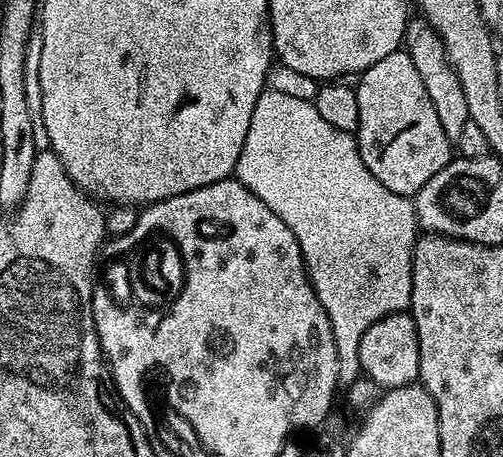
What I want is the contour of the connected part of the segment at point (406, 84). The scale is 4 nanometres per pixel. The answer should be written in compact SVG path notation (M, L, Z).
M400 48L361 71L358 80L356 89L360 116L356 137L364 168L368 168L368 172L372 172L372 176L376 176L376 180L388 188L388 192L407 196L418 194L420 188L424 188L424 184L428 184L428 180L432 180L432 176L436 176L436 172L440 172L440 168L452 160L452 140L440 125L436 108L432 108L432 100L428 100L428 91L424 88L424 80L420 80L420 72L416 72L416 64L412 64L405 49Z

